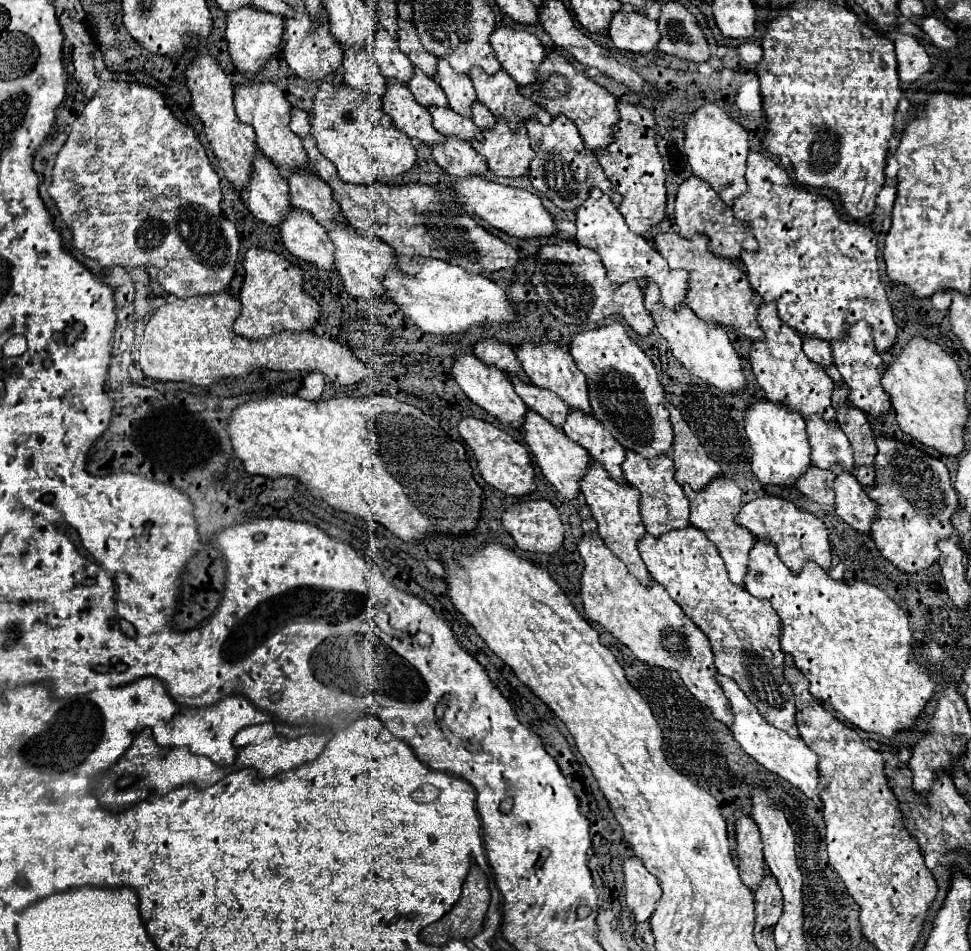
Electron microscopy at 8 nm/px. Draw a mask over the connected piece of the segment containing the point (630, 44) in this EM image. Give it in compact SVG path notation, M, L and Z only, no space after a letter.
M618 11L610 21L608 35L618 49L628 49L634 53L652 51L660 39L658 23L636 11Z

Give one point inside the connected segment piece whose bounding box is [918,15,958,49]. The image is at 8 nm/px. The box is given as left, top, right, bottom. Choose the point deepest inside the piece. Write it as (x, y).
(942, 36)

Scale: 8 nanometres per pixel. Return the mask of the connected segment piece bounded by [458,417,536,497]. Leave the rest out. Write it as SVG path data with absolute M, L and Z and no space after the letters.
M464 417L458 423L458 433L464 439L464 443L472 449L472 453L478 461L480 475L484 477L484 481L488 485L496 487L498 491L502 491L506 495L516 495L516 497L522 497L536 489L530 455L528 455L526 447L516 443L516 439L508 431L498 429L494 423L488 423L488 421L476 419L476 417Z

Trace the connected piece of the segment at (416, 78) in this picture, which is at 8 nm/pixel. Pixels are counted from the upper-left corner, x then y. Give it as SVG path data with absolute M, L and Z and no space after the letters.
M414 67L414 75L408 81L408 89L412 91L414 99L420 105L424 105L424 107L430 107L430 105L448 105L442 87L434 79L428 79L418 67Z

